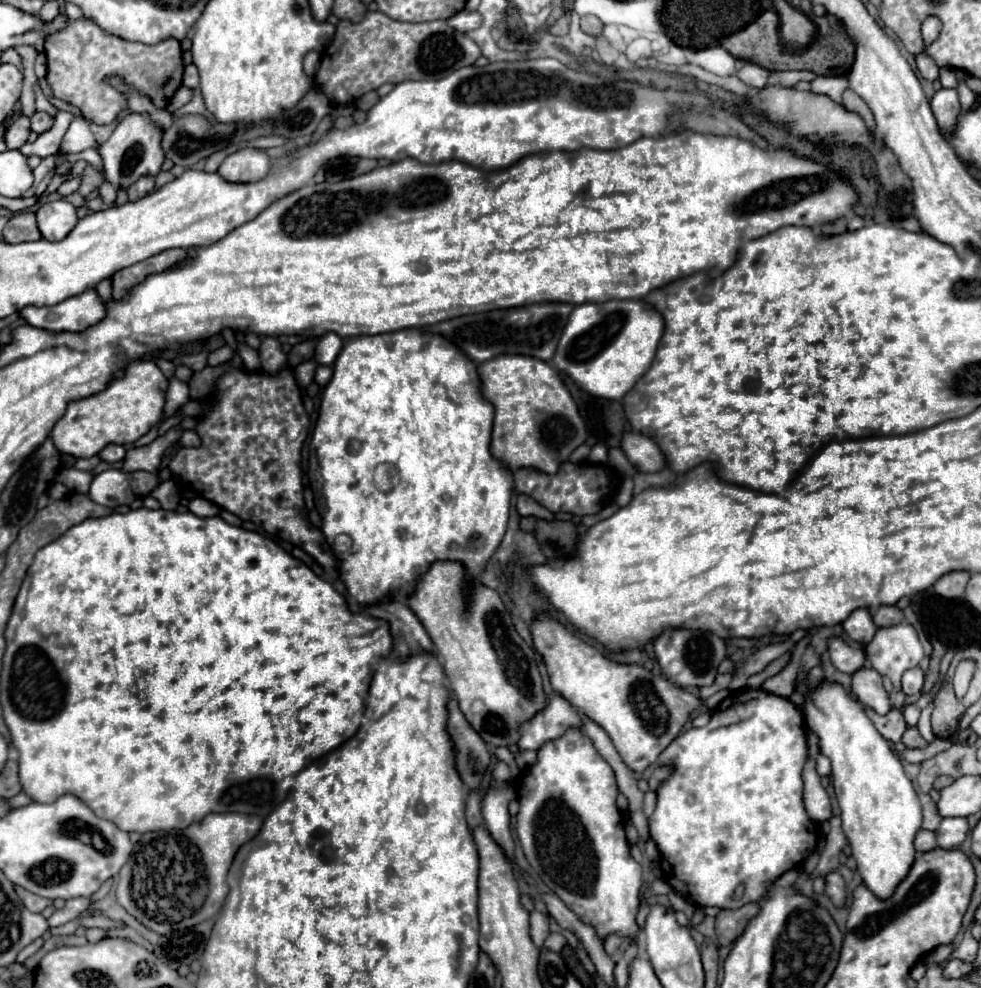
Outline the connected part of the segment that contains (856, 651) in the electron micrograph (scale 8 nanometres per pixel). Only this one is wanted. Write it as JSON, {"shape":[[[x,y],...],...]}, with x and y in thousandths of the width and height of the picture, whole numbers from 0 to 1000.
{"shape":[[[853,644],[845,646],[845,664],[849,674],[861,682],[870,682],[872,678],[880,676],[882,670],[882,662],[878,656],[870,656]]]}

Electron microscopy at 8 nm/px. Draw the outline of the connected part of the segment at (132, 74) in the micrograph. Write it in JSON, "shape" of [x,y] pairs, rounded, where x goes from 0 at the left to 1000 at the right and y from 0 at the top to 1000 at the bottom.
{"shape":[[[70,20],[66,30],[50,36],[46,43],[46,57],[52,95],[78,107],[85,113],[87,121],[97,126],[111,126],[125,109],[129,109],[127,97],[117,89],[109,87],[105,83],[107,77],[119,75],[127,79],[136,89],[152,97],[160,109],[168,109],[172,105],[174,97],[185,87],[187,77],[185,47],[180,40],[172,38],[158,47],[131,43],[121,36],[109,34],[97,22],[91,20]]]}

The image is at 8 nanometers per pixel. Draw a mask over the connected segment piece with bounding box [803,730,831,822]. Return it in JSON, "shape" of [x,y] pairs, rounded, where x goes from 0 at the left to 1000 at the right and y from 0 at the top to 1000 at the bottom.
{"shape":[[[823,739],[823,757],[825,765],[819,777],[819,791],[821,791],[819,810],[823,824],[833,832],[841,832],[847,828],[847,812],[841,798],[837,796],[837,785],[831,779],[831,769],[835,765],[835,747],[827,739]]]}

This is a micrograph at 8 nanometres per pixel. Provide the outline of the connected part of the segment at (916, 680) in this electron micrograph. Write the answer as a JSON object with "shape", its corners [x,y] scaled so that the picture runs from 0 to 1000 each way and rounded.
{"shape":[[[929,676],[920,682],[920,700],[925,704],[937,702],[941,696],[941,678],[939,676]]]}

